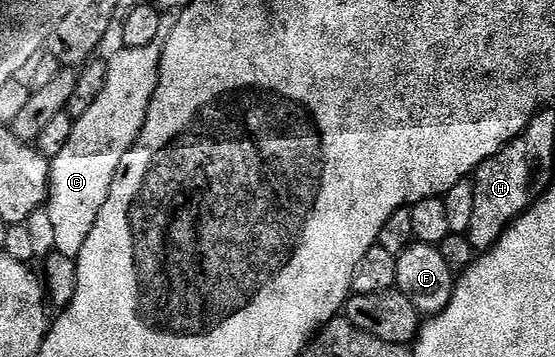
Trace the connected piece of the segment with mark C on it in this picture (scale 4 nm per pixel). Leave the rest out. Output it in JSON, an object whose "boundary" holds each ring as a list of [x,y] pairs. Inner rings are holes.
{"boundary":[[[164,19],[149,47],[120,48],[119,53],[112,55],[111,61],[106,62],[107,74],[101,95],[97,95],[93,107],[89,107],[85,115],[74,118],[69,143],[65,143],[61,155],[50,158],[51,191],[45,208],[49,219],[53,219],[57,234],[55,252],[61,255],[76,259],[81,255],[81,247],[85,247],[85,239],[89,231],[93,231],[101,207],[105,207],[117,167],[121,167],[121,159],[125,159],[133,143],[137,143],[141,127],[145,127],[149,103],[157,91],[159,68],[171,26],[172,22]]]}

